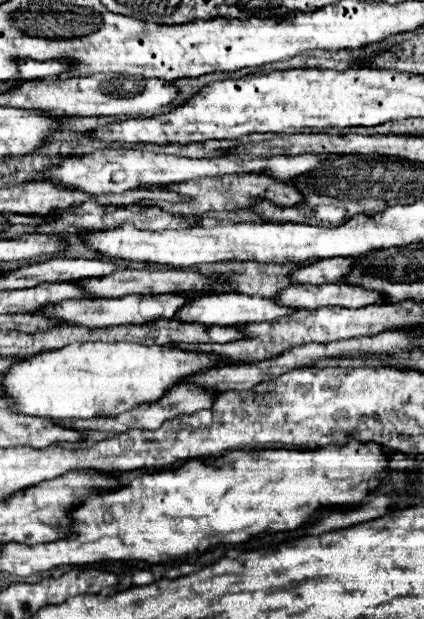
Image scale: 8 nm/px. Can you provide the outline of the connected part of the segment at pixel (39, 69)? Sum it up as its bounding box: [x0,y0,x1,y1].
[19,60,63,80]

